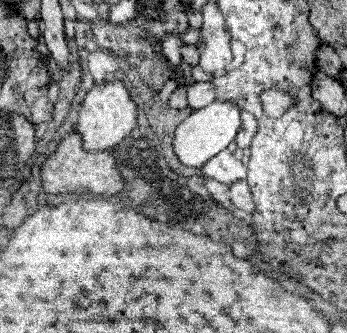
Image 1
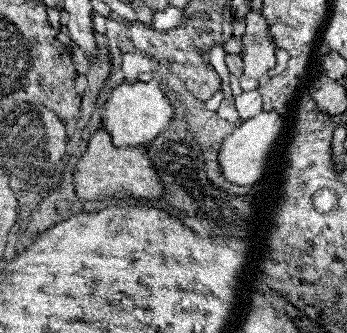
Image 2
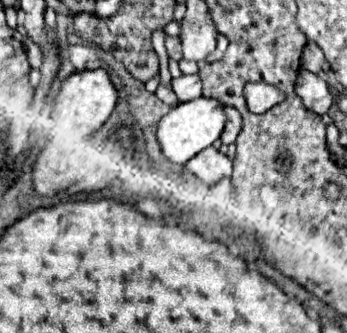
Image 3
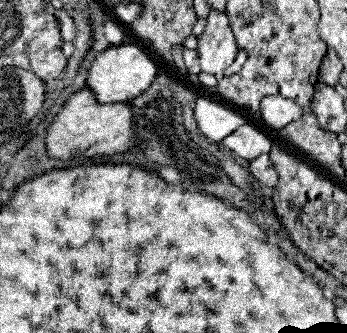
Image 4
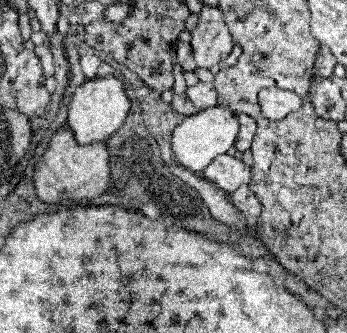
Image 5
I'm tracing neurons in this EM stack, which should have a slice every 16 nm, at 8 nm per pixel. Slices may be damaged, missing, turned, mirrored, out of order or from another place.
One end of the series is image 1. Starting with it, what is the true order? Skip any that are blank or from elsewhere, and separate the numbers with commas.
1, 2, 3, 4, 5

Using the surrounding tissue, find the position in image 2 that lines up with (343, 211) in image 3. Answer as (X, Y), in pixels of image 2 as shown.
(338, 226)

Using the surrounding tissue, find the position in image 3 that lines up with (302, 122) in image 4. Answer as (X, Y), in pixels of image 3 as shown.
(287, 105)

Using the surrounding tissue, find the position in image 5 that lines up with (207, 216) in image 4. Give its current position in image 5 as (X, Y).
(192, 253)

